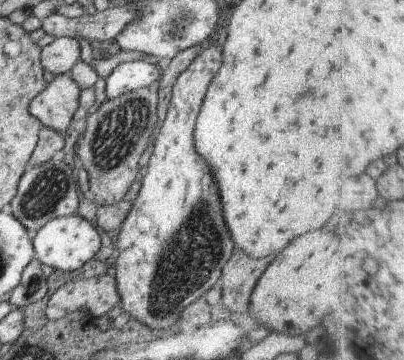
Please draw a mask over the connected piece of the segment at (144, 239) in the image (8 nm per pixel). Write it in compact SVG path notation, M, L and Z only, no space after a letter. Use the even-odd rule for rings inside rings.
M215 42L215 45L200 49L189 65L175 78L165 118L154 139L148 164L140 176L140 188L136 198L131 202L133 205L120 224L116 237L119 254L114 261L114 279L122 311L129 314L129 319L138 320L150 330L160 328L167 330L175 320L178 320L180 310L197 300L217 282L221 266L227 262L233 250L227 228L223 224L221 206L217 204L219 202L217 186L213 182L209 168L199 158L194 147L194 126L199 108L207 86L219 66L221 66L221 49ZM191 250L197 252L197 264L189 268L185 262L187 256L191 256Z

